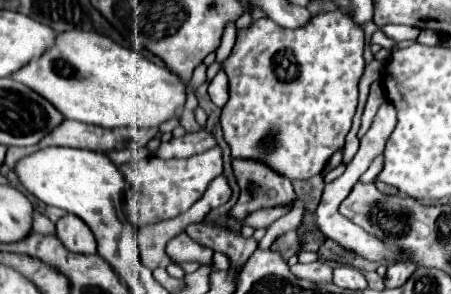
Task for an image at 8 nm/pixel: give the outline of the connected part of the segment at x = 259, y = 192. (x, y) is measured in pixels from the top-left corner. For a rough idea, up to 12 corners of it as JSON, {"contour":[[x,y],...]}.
{"contour":[[232,158],[240,186],[228,216],[296,200],[292,182],[264,162]]}

